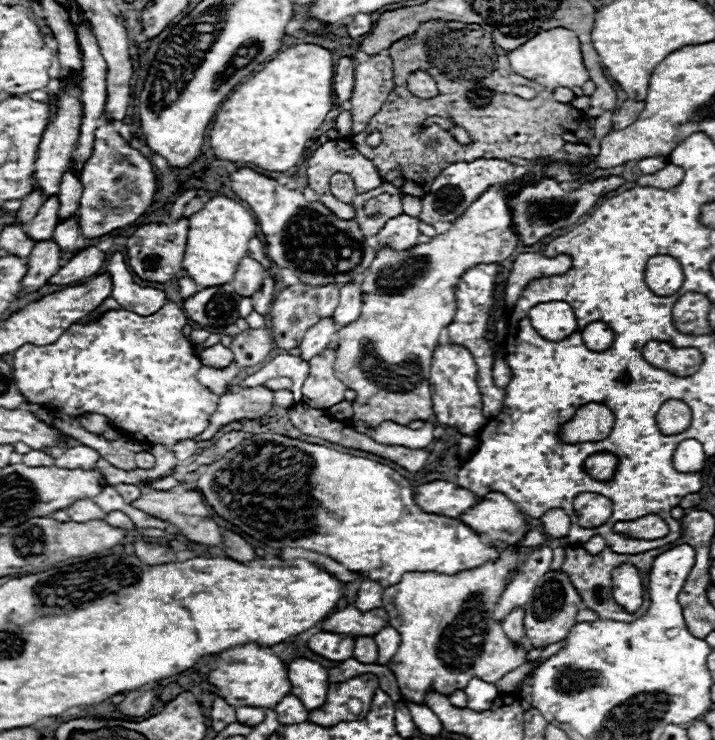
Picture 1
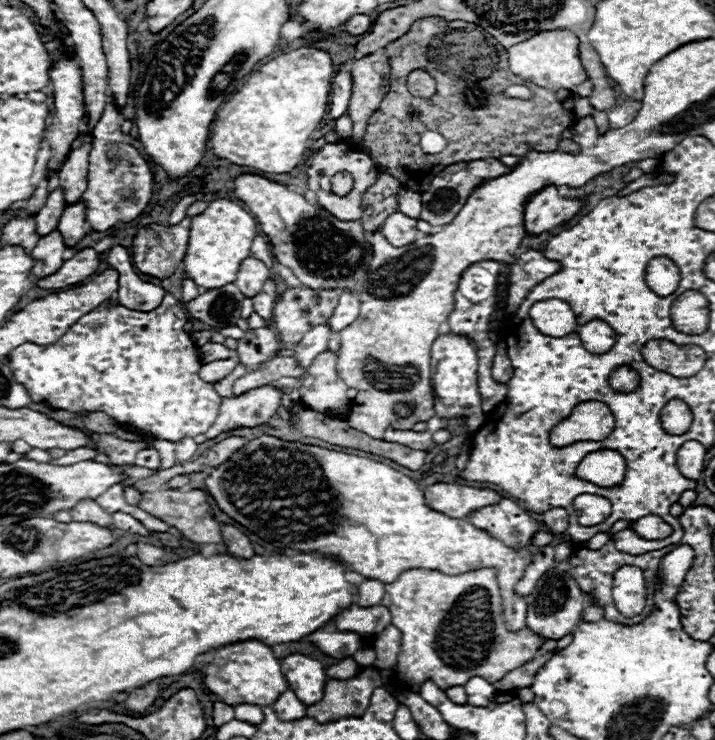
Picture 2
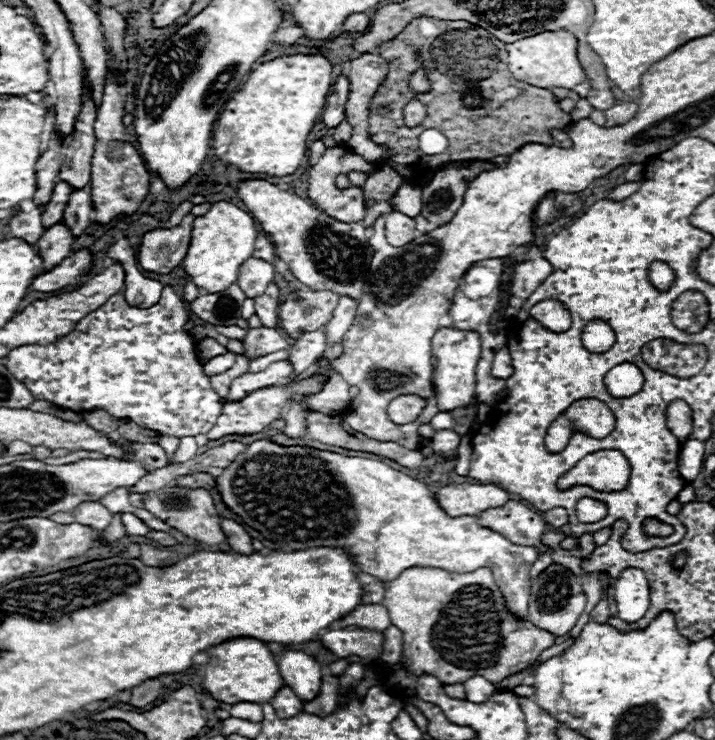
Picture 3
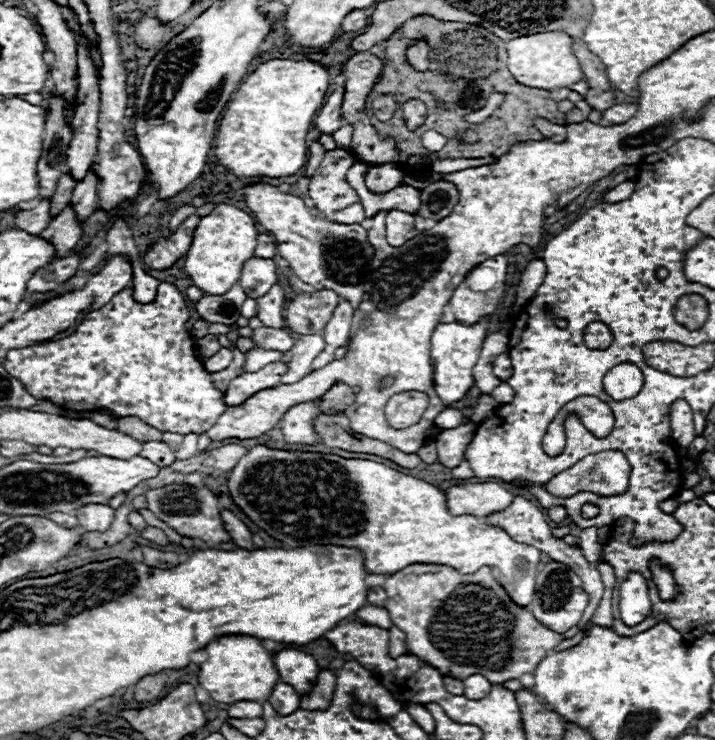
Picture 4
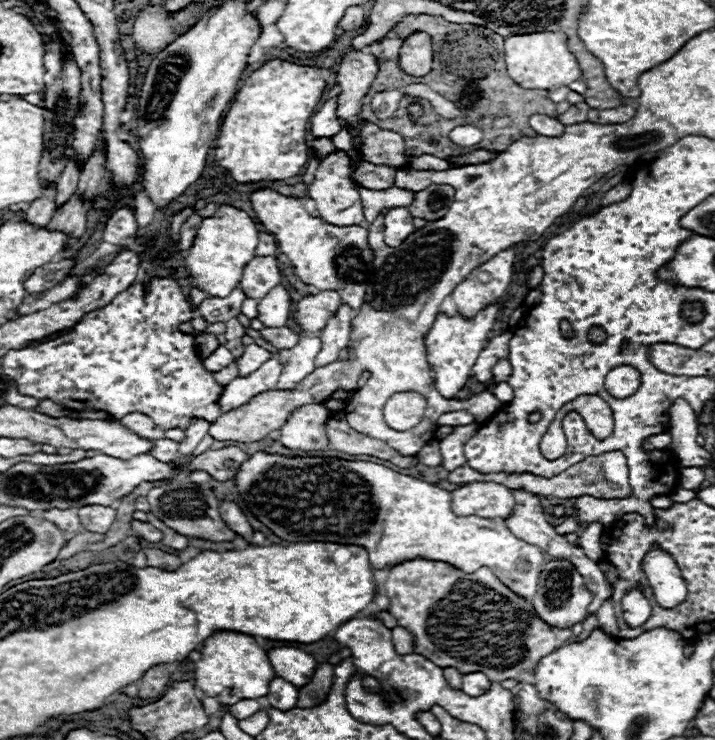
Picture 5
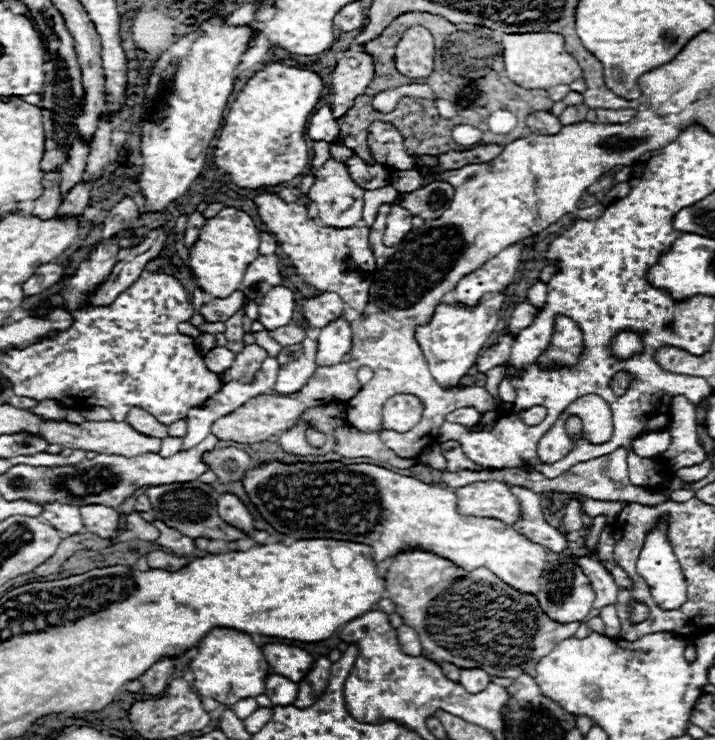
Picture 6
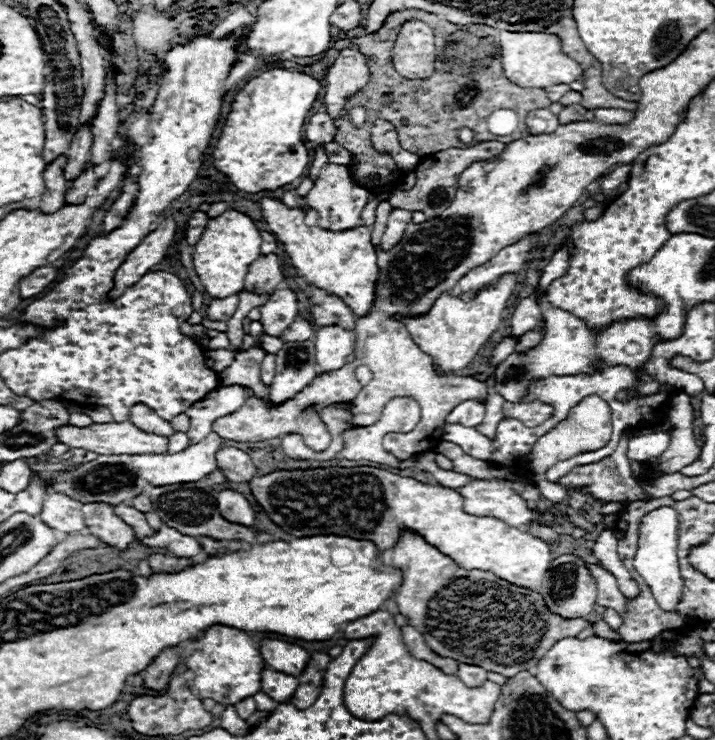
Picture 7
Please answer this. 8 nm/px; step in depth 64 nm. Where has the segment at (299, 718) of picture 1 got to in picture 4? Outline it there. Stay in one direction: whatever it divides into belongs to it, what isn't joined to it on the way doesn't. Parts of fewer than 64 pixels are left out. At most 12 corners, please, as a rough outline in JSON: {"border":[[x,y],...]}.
{"border":[[278,682],[268,702],[282,716],[300,706],[300,696],[290,684]]}

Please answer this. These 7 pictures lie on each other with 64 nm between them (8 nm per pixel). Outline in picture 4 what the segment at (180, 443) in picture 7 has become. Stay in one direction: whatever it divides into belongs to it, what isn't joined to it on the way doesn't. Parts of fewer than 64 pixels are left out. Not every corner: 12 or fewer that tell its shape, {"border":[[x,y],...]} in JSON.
{"border":[[146,442],[140,456],[158,466],[176,460],[166,442]]}

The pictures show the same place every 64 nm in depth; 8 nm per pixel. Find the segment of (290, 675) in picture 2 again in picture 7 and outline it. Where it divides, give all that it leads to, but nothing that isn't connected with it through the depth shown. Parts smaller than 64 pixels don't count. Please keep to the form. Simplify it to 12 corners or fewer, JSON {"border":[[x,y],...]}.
{"border":[[264,638],[258,650],[270,668],[300,676],[304,648]]}

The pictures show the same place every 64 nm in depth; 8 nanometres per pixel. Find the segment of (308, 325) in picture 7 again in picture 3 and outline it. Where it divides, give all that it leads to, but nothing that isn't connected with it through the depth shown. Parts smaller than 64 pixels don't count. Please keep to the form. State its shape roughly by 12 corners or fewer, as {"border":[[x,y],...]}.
{"border":[[252,328],[246,358],[286,350],[290,340],[276,328]]}

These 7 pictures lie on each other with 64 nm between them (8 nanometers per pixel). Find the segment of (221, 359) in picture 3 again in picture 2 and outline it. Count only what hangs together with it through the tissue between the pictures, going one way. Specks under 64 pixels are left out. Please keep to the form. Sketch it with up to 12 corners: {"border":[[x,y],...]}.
{"border":[[238,358],[214,360],[204,364],[200,378],[216,382],[232,372]]}

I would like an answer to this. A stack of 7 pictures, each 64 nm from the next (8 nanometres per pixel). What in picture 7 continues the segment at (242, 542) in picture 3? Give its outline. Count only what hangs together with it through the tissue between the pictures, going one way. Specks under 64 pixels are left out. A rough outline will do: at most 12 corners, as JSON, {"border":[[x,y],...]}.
{"border":[[236,490],[218,492],[226,520],[252,526],[254,508]]}

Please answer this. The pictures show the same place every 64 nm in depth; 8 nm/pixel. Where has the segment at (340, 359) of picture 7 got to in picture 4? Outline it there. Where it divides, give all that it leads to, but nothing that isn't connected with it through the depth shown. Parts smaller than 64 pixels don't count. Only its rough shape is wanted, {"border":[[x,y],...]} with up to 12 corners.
{"border":[[340,300],[324,328],[326,348],[312,370],[324,368],[350,340],[354,308]]}

